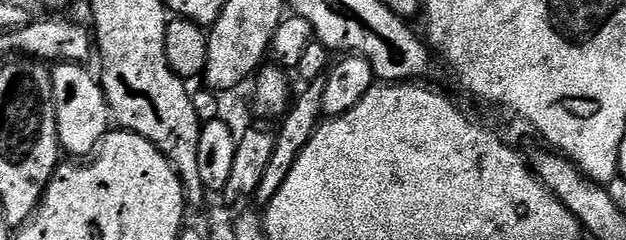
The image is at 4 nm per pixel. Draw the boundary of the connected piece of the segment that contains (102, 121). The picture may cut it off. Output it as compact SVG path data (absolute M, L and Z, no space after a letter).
M60 62L51 69L52 96L56 99L56 121L60 135L60 147L69 157L91 157L104 143L110 131L110 109L104 97L104 86L95 75L87 72L84 64Z

